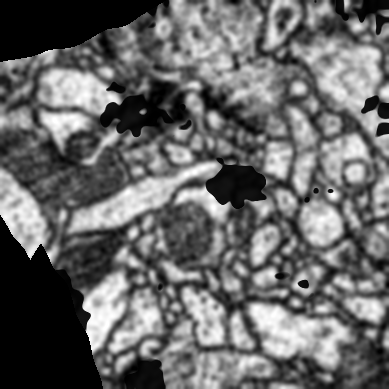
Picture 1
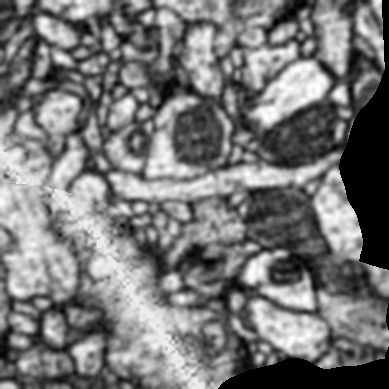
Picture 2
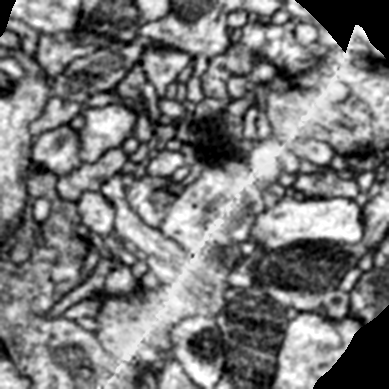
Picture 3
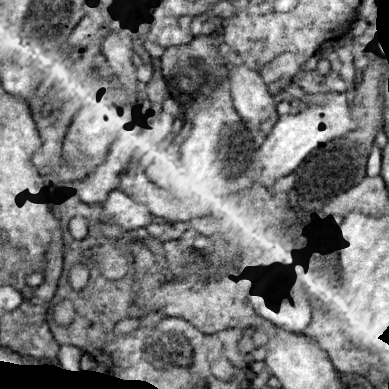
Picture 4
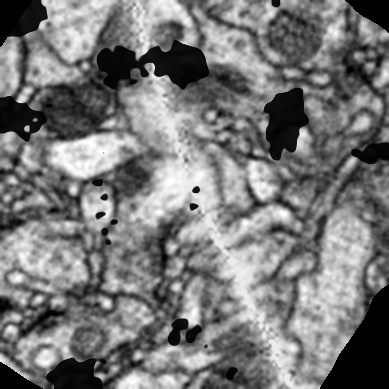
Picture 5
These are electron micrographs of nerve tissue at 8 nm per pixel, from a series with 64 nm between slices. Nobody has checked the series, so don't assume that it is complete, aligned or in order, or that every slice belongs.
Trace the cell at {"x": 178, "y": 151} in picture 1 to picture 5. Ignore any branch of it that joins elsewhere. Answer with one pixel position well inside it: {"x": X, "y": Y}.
{"x": 202, "y": 130}

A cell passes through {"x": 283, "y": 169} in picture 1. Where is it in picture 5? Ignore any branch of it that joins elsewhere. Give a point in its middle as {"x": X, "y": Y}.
{"x": 266, "y": 184}

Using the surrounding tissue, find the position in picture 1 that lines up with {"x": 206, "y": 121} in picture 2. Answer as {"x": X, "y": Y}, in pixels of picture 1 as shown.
{"x": 181, "y": 250}

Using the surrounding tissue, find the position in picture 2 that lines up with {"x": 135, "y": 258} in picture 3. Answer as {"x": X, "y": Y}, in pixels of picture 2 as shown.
{"x": 147, "y": 213}

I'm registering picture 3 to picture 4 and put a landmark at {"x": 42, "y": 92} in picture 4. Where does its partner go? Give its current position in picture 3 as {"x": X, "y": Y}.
{"x": 67, "y": 71}

